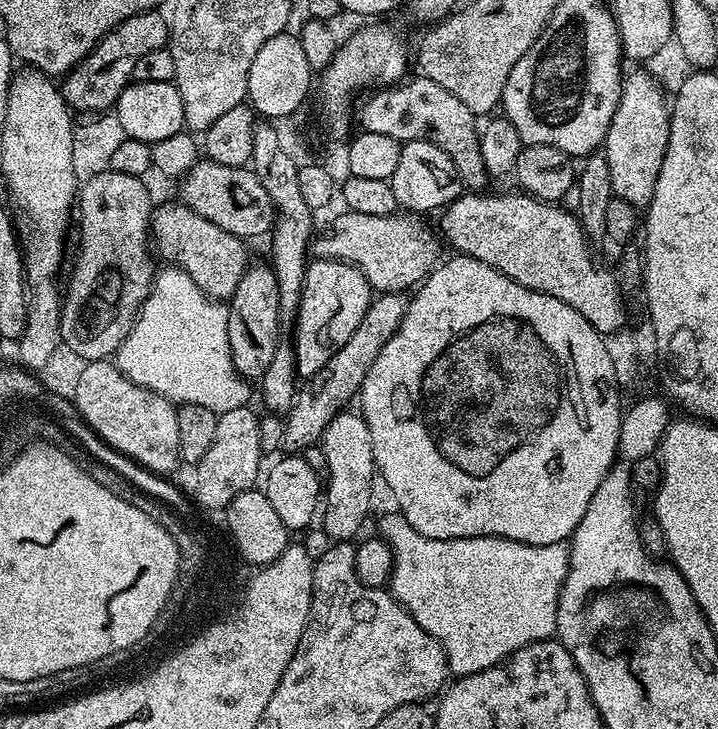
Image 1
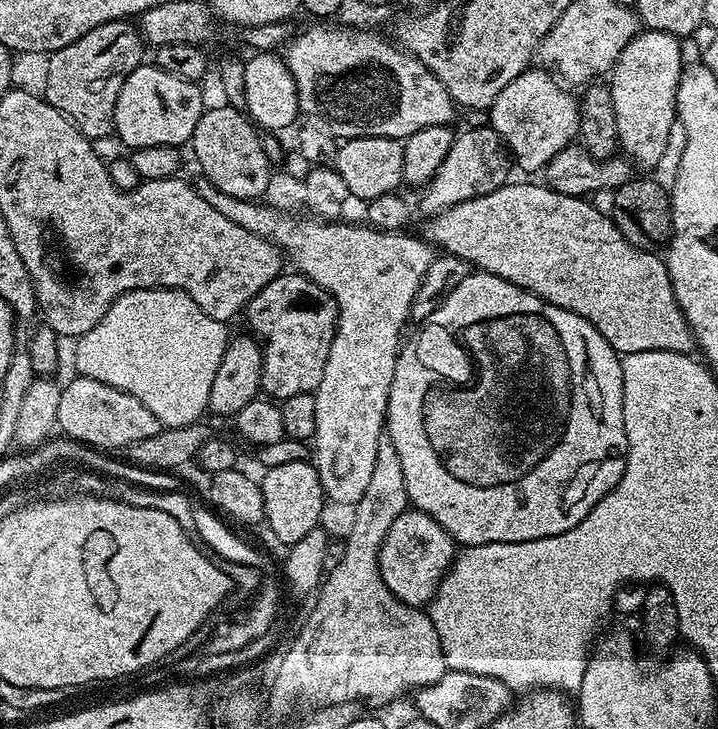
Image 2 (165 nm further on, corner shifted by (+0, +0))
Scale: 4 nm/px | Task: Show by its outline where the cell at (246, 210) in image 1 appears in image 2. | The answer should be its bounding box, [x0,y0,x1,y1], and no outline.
[422,182,698,354]

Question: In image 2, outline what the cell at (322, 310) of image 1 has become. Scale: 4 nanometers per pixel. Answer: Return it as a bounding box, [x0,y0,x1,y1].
[246,274,336,402]

